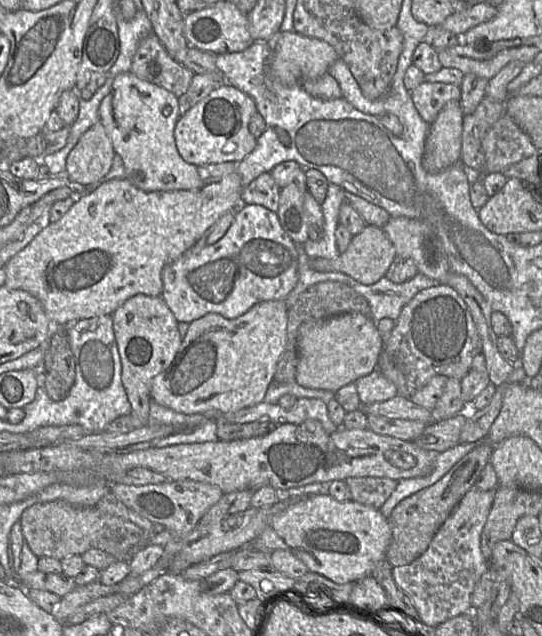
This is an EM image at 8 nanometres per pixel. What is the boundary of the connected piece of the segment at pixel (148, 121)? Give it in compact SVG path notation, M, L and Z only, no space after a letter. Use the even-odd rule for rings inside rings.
M132 71L120 73L114 78L111 91L100 104L99 116L116 154L124 162L126 178L139 189L147 192L192 190L206 184L198 173L198 166L186 162L177 149L174 132L181 114L179 99L172 92L138 78Z

